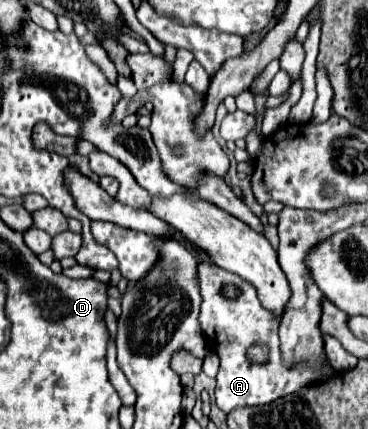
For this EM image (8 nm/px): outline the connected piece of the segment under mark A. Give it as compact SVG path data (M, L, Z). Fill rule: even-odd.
M200 263L198 265L198 279L200 279L200 293L202 293L202 311L200 311L200 325L206 339L212 343L210 347L218 351L220 357L220 371L216 375L216 405L230 413L236 407L252 407L252 405L266 405L284 395L290 395L306 385L312 385L320 379L330 377L334 371L332 367L312 369L312 367L294 367L286 369L280 361L280 343L278 343L278 319L272 317L258 301L256 289L240 279L234 273L228 273L216 265ZM224 285L234 285L240 291L240 297L228 299L222 295ZM252 345L266 345L268 359L264 363L254 363L248 357L248 349Z

